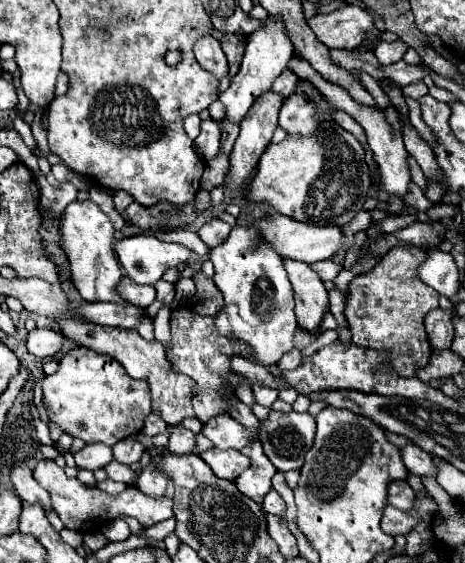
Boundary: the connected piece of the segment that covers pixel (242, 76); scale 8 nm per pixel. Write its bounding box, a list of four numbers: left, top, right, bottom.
[218,17,294,125]

